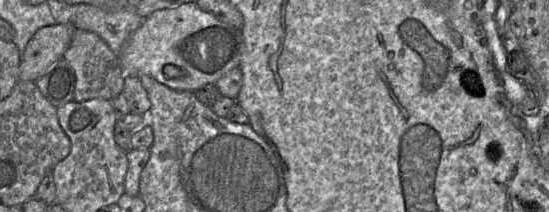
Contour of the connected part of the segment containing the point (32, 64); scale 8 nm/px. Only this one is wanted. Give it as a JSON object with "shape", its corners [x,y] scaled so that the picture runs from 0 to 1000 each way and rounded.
{"shape":[[[102,108],[71,132],[40,255],[35,377],[62,382],[115,269],[138,127],[131,108]]]}

